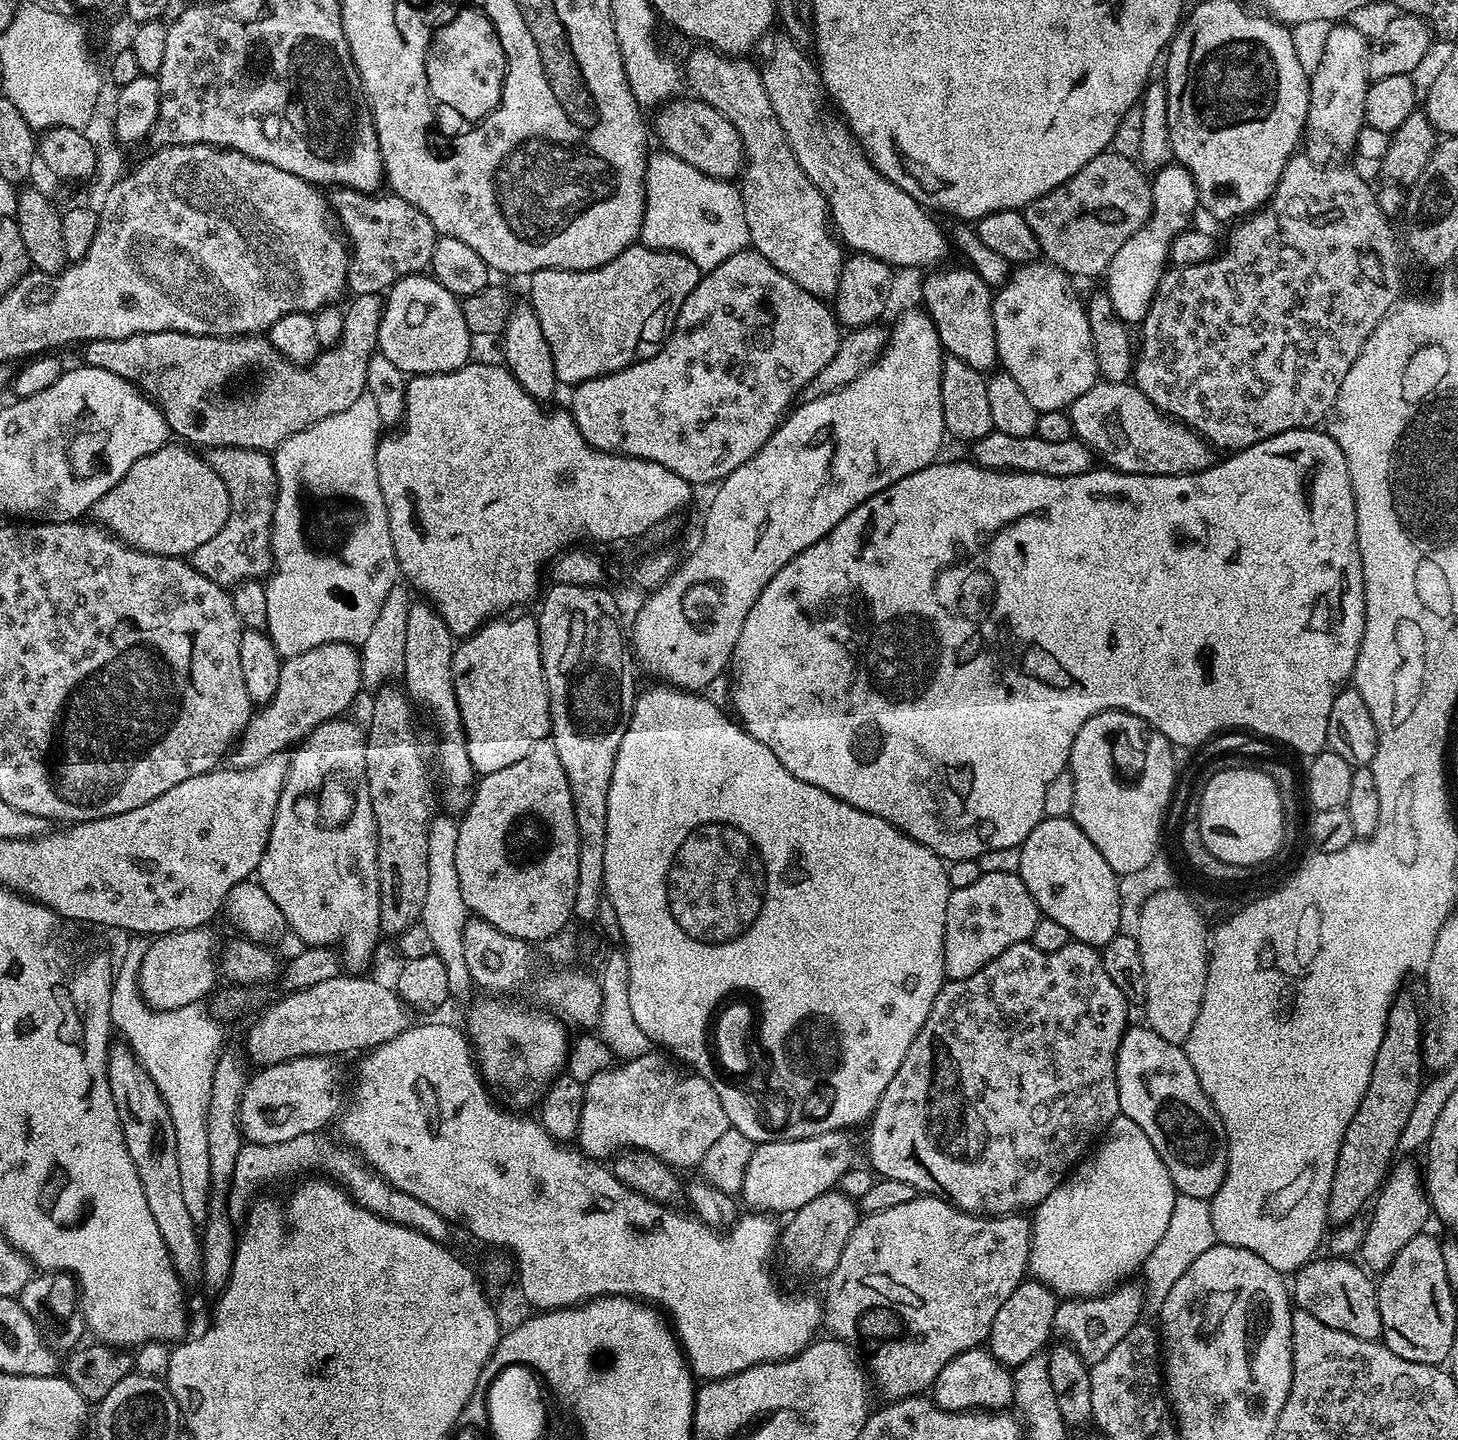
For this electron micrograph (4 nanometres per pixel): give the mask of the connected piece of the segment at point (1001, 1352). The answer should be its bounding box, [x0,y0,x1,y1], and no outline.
[986,1278,1057,1368]

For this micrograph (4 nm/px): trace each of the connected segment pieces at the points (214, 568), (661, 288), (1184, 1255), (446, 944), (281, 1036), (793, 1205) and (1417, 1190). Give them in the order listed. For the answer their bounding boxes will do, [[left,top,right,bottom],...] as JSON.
[[190,448,276,586],[527,242,701,386],[1140,1194,1217,1312],[420,814,474,1000],[242,974,410,1066],[742,1130,853,1214],[1358,1159,1430,1274]]

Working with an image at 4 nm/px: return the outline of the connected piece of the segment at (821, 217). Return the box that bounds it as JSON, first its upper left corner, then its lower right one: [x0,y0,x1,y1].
[686,48,846,301]

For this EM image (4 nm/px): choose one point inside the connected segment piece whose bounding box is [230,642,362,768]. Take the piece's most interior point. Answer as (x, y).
(318, 686)

